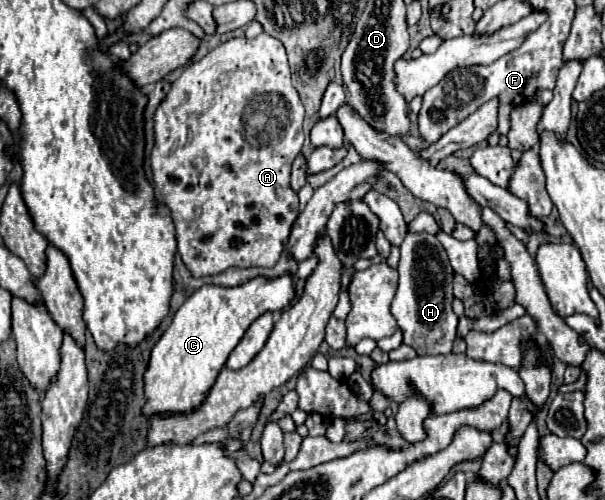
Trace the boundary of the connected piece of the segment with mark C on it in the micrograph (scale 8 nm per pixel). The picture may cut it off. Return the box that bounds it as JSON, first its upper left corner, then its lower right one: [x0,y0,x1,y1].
[144,276,296,420]

